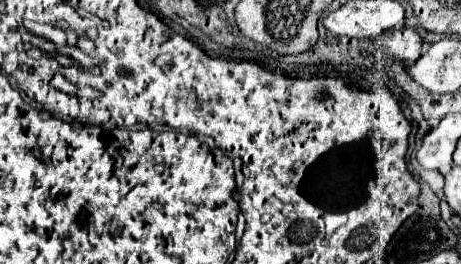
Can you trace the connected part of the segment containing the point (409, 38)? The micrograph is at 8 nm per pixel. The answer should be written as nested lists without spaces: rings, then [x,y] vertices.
[[[398,26],[398,30],[392,28],[388,32],[382,32],[382,42],[386,44],[392,56],[404,60],[406,64],[414,64],[420,58],[422,38],[414,28]]]

